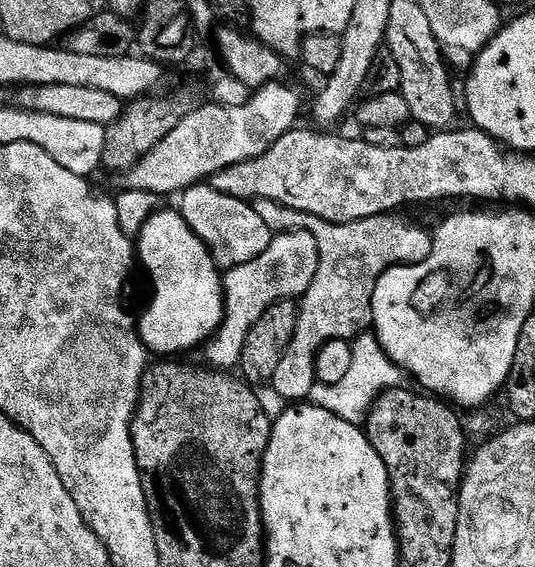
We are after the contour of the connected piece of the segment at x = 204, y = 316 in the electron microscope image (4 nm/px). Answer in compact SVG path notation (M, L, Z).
M158 210L153 213L153 215L147 218L147 222L141 228L135 236L135 256L145 267L145 272L149 275L149 280L153 283L153 297L149 300L149 305L145 308L145 313L141 316L141 321L138 322L137 328L135 324L135 332L141 335L140 343L144 345L150 353L153 352L157 355L157 358L177 358L180 352L189 352L192 348L200 349L202 345L206 343L212 337L213 333L217 331L221 326L221 319L225 316L225 294L223 291L223 276L219 271L216 264L213 263L213 258L209 254L208 248L206 248L205 243L198 238L195 233L189 229L187 222L181 217L180 211L173 210L173 212L164 212L164 210Z

